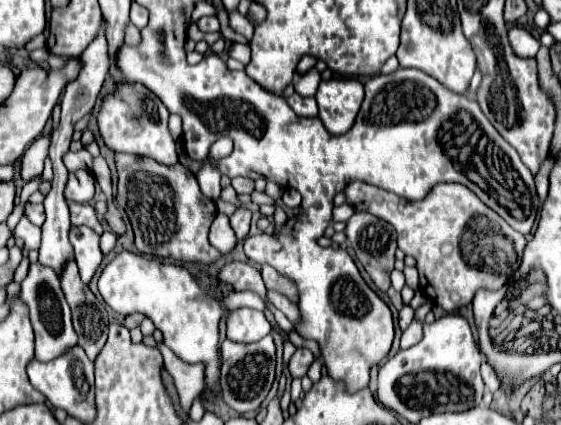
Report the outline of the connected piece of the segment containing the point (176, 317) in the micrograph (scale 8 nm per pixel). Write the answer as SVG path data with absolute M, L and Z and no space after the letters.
M121 250L115 258L103 268L99 276L99 292L103 300L119 314L143 314L153 320L155 328L163 332L165 344L187 364L205 362L205 382L209 388L217 386L219 376L219 322L223 314L229 314L237 308L249 306L265 310L265 302L253 292L229 293L221 302L211 300L191 276L191 272L179 264L163 262L159 258L149 258L139 252Z

